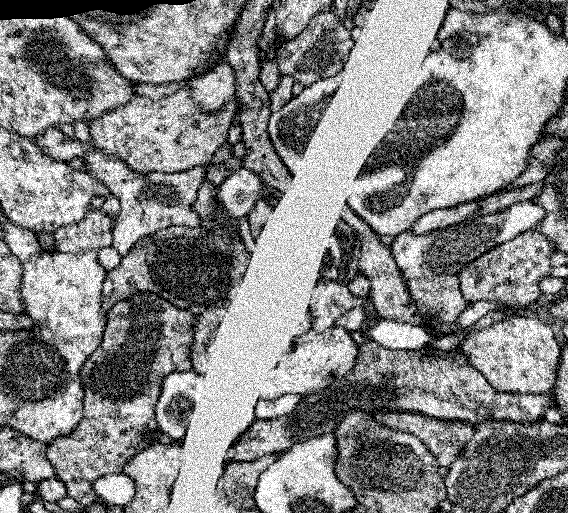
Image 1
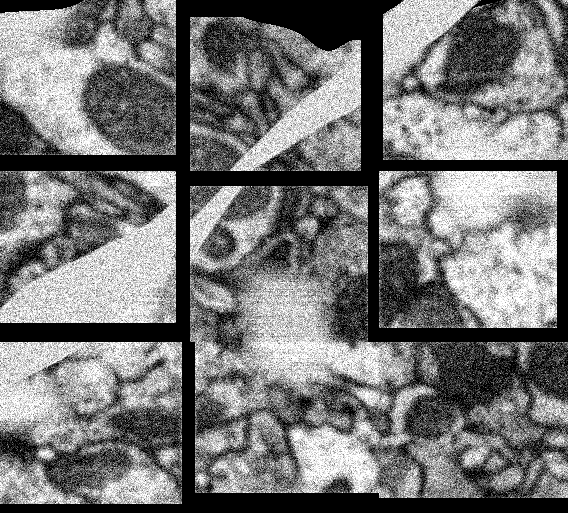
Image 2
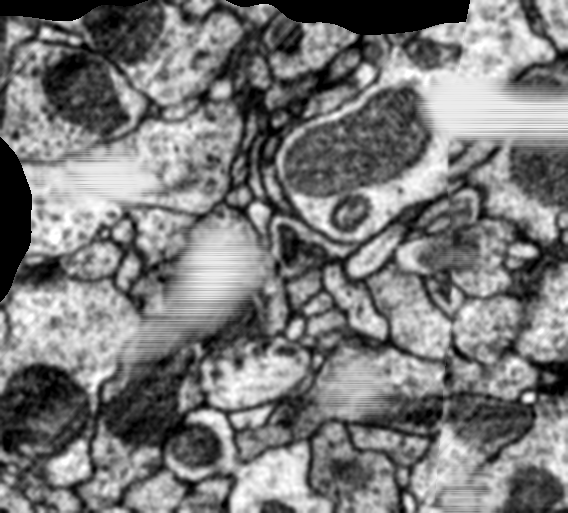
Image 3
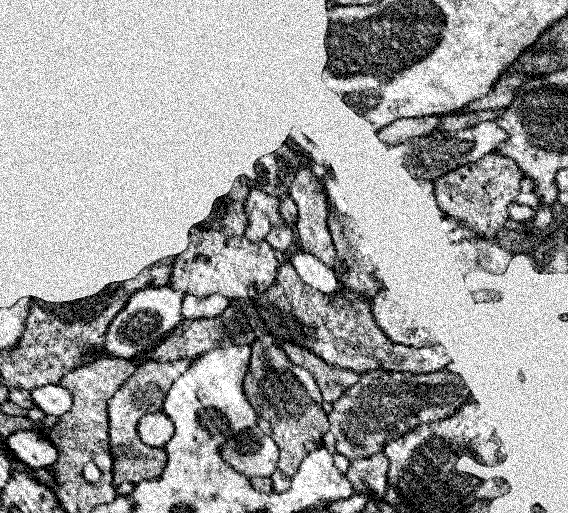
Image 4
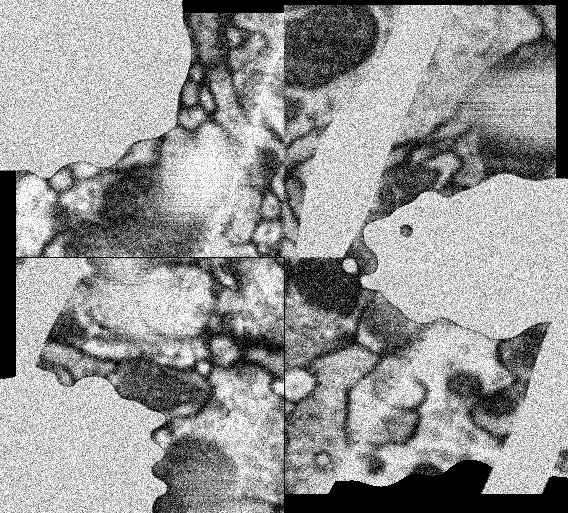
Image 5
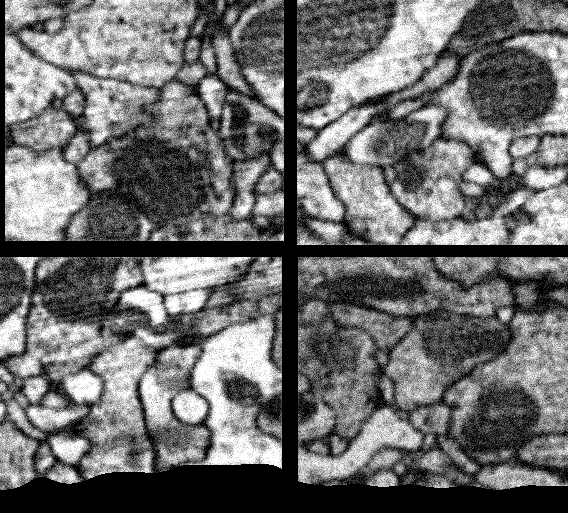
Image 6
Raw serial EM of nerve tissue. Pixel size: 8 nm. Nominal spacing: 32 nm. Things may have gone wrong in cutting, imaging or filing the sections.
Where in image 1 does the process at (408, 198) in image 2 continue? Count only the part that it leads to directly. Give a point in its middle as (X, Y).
(149, 203)

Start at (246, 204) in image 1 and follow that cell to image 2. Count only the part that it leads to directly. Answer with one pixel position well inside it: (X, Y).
(308, 226)

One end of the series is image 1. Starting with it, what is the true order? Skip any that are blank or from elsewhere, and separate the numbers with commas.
1, 4, 5, 6, 3, 2

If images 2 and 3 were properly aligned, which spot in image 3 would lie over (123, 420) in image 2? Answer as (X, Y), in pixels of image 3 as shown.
(451, 373)

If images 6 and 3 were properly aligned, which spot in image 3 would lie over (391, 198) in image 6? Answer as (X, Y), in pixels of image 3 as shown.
(436, 310)

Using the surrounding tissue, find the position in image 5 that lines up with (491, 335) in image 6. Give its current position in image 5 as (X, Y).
(189, 390)

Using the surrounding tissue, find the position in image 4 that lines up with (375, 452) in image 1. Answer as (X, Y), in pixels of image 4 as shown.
(278, 378)

